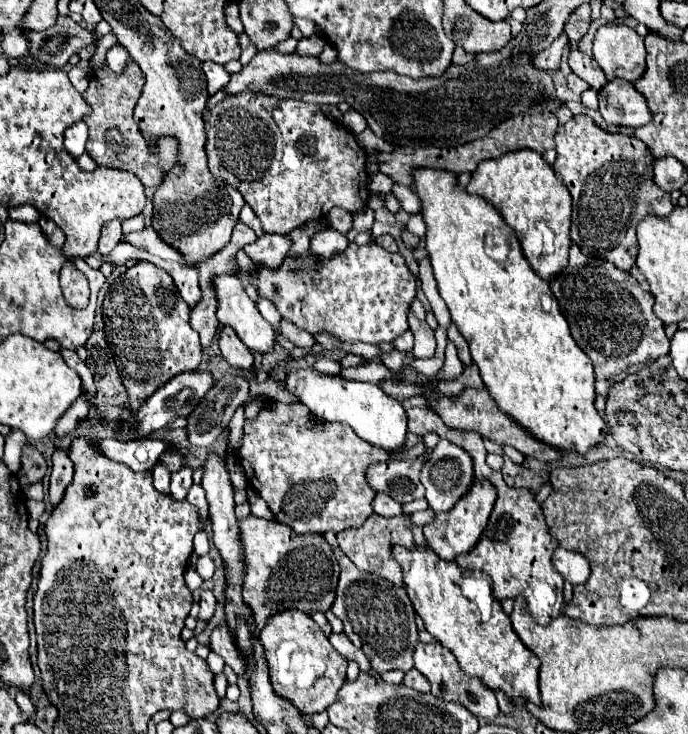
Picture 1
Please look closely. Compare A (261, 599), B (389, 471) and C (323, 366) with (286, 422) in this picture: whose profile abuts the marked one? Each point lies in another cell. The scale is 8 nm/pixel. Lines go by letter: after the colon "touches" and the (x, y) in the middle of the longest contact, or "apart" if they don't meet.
A: touches (296, 531)
B: touches (366, 470)
C: apart

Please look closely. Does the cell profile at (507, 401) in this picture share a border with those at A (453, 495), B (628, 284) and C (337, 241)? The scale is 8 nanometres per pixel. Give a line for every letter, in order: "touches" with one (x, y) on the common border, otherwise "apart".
A: apart
B: touches (573, 337)
C: apart

